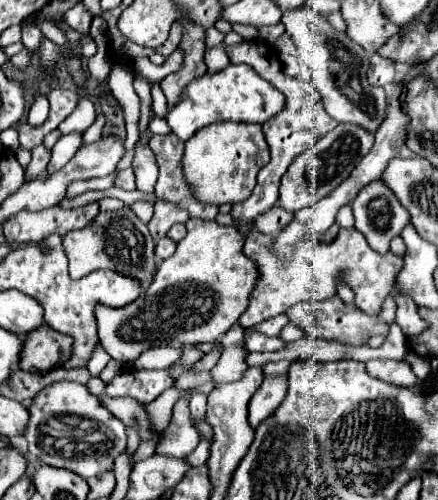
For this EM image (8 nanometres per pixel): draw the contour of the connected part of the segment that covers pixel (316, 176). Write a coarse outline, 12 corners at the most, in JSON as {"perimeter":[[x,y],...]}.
{"perimeter":[[340,123],[290,163],[278,205],[320,201],[370,151],[374,135]]}

